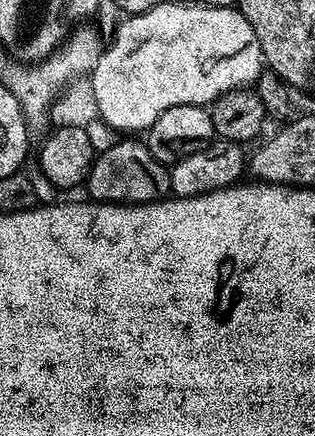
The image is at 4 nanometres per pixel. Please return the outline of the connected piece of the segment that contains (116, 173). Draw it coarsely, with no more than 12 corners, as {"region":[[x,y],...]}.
{"region":[[140,142],[92,159],[87,197],[158,202],[171,169]]}

